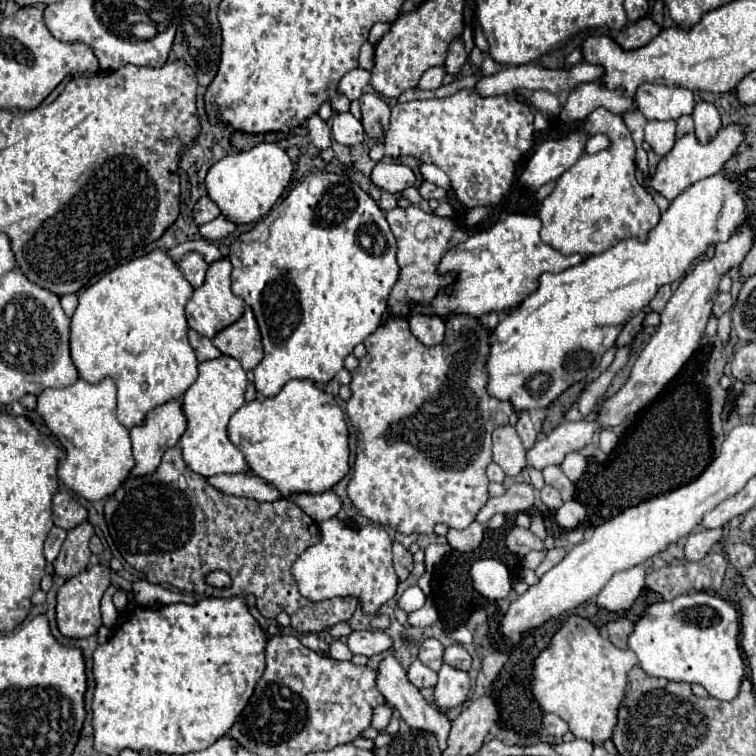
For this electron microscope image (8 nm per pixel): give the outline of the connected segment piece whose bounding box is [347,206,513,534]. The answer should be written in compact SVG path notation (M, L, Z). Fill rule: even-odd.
M397 206L389 210L387 220L397 240L397 264L401 274L387 300L391 318L387 320L387 326L381 326L363 342L367 354L359 360L351 380L353 396L347 402L347 414L357 432L357 458L347 494L355 508L371 522L391 526L401 534L433 534L433 526L439 522L463 530L475 522L481 506L489 500L485 468L491 462L491 434L495 428L509 424L513 406L487 392L489 374L485 374L485 362L489 360L489 330L479 324L477 318L469 314L447 314L445 338L431 348L423 346L411 334L407 320L403 320L411 314L413 304L429 306L439 290L457 280L457 274L439 274L437 266L449 248L469 238L467 230L451 218L441 218L413 206ZM419 222L427 222L435 232L435 238L421 242L415 236Z

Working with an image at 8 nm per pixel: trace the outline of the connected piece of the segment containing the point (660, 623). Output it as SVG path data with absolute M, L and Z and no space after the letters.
M709 592L683 594L671 602L649 606L629 636L629 648L637 654L639 666L649 676L697 682L717 700L733 700L747 674L739 648L739 610L733 602Z

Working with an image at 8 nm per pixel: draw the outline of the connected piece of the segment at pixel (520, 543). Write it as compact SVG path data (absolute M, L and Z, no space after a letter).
M515 526L513 530L509 530L507 534L507 548L517 554L517 556L525 556L533 550L545 550L543 540L539 540L531 530L523 530L519 526Z

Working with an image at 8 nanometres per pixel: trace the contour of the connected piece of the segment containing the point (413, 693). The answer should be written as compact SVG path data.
M387 656L381 664L379 664L379 678L377 678L377 688L379 692L385 696L385 700L389 702L389 706L397 708L401 718L415 730L429 730L431 734L435 734L437 742L439 742L439 750L445 752L445 746L447 746L447 736L449 736L449 718L445 714L441 714L435 706L431 706L423 696L421 692L407 680L407 674L405 670L401 668L401 664L393 658L393 656Z

